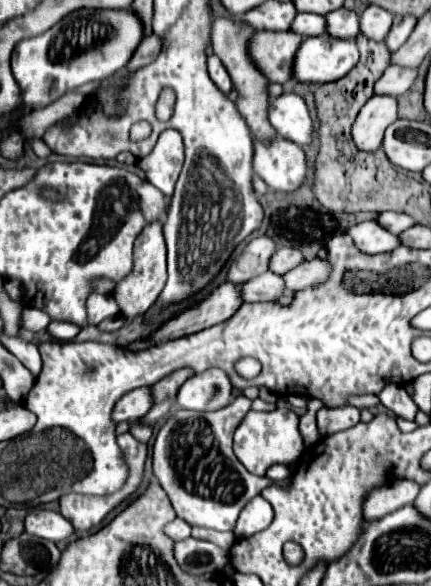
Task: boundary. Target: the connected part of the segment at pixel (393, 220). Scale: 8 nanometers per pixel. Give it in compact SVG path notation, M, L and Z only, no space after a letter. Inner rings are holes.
M380 212L380 214L376 216L376 222L382 224L382 228L390 230L392 234L400 234L400 232L404 232L406 228L414 226L414 220L412 220L410 216L398 214L398 212Z

